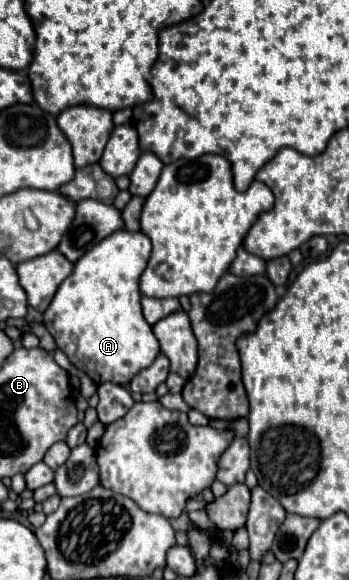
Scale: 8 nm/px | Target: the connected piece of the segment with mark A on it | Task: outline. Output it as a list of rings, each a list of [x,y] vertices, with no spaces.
[[[125,229],[115,231],[75,263],[73,273],[59,285],[51,305],[43,313],[43,323],[57,347],[97,385],[105,381],[117,385],[129,383],[159,353],[151,325],[141,313],[139,277],[149,255],[151,241],[147,235]]]

